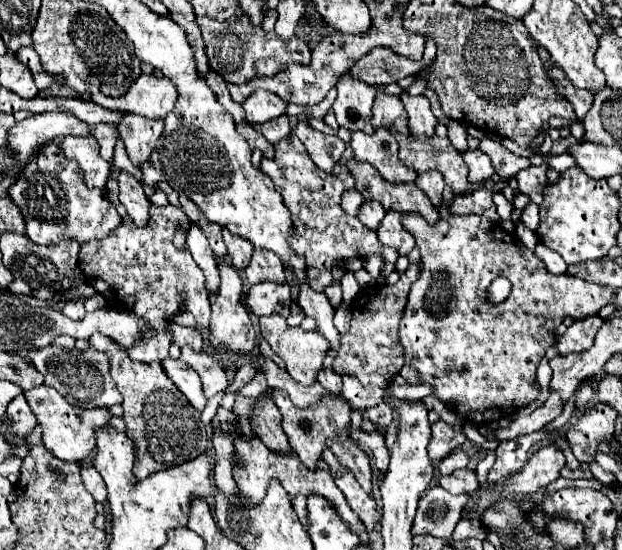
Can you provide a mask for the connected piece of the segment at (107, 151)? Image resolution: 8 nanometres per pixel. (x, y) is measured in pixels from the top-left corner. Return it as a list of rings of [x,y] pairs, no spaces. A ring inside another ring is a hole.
[[[99,123],[99,125],[89,125],[89,133],[91,137],[97,139],[99,147],[101,147],[101,157],[105,161],[109,161],[113,157],[113,149],[115,143],[121,139],[117,125],[109,125],[109,123]]]

